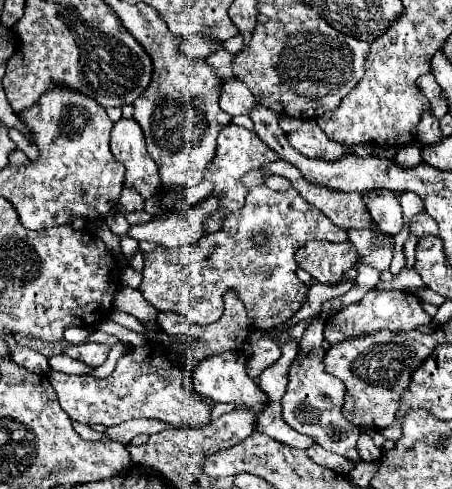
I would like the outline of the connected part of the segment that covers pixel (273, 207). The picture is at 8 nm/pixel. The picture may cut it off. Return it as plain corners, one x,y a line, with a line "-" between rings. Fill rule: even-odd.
265,185
255,187
249,191
243,213
233,213
223,221
223,229
217,233
209,233
201,237
195,245
185,245
177,249
155,249
145,253
145,269
143,281
139,291
143,293
145,301
149,301
159,311
177,311
189,317
193,323
207,325
217,321
223,311
223,295
235,291
237,297
243,301
249,323
253,327
275,327
291,319
307,301
307,285
299,281
295,275
295,251
311,239
326,239
333,243
347,241
345,229
329,221
329,217
317,209
315,205
307,203
297,189
287,191
273,191

